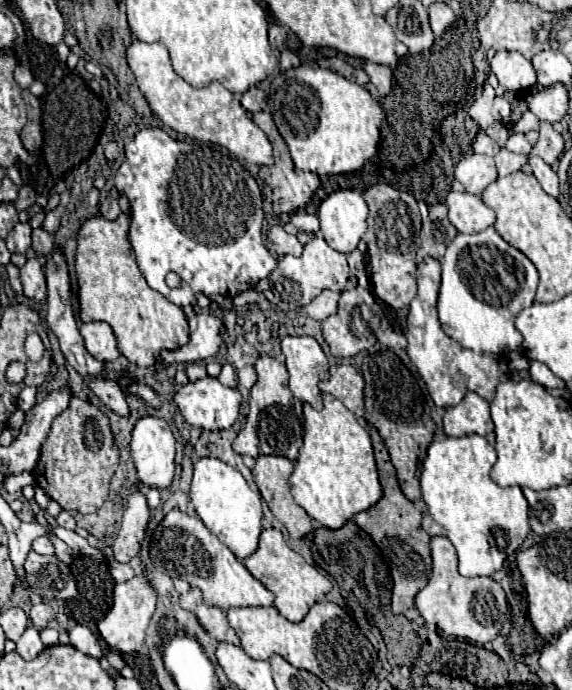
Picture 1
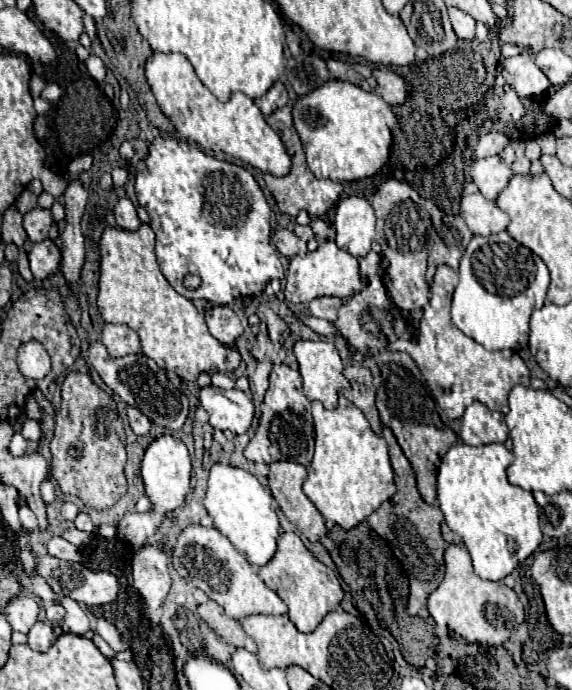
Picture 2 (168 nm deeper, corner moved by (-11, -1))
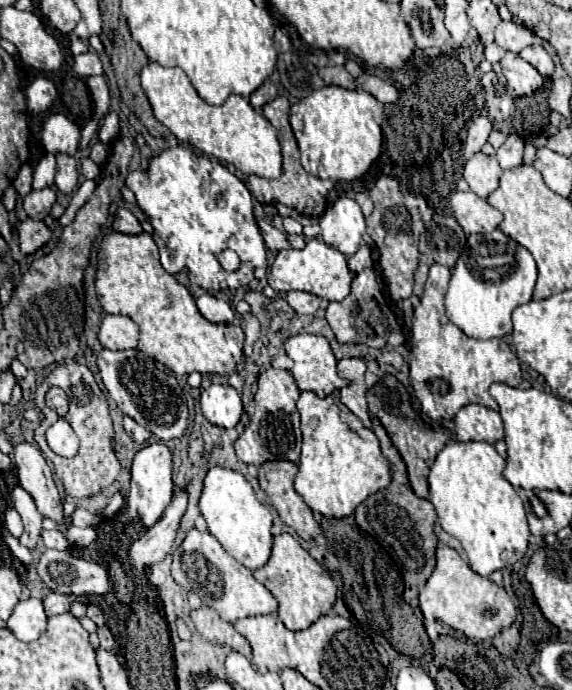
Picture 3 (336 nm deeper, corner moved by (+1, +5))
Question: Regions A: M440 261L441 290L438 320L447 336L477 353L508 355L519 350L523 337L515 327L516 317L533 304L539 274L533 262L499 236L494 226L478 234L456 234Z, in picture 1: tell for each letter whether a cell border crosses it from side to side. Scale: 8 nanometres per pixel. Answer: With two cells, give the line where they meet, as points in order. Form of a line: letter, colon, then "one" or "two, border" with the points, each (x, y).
A: one

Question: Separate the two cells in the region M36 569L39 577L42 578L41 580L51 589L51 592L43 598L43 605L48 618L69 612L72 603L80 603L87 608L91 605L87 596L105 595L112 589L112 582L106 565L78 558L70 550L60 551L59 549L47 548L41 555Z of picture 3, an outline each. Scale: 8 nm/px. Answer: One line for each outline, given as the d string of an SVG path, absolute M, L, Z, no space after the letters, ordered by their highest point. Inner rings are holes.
M47 548L36 569L51 592L89 596L112 589L106 565L78 558L70 550Z
M50 592L43 598L43 605L48 618L69 612L72 603L80 603L85 608L91 605L87 596L83 594Z

